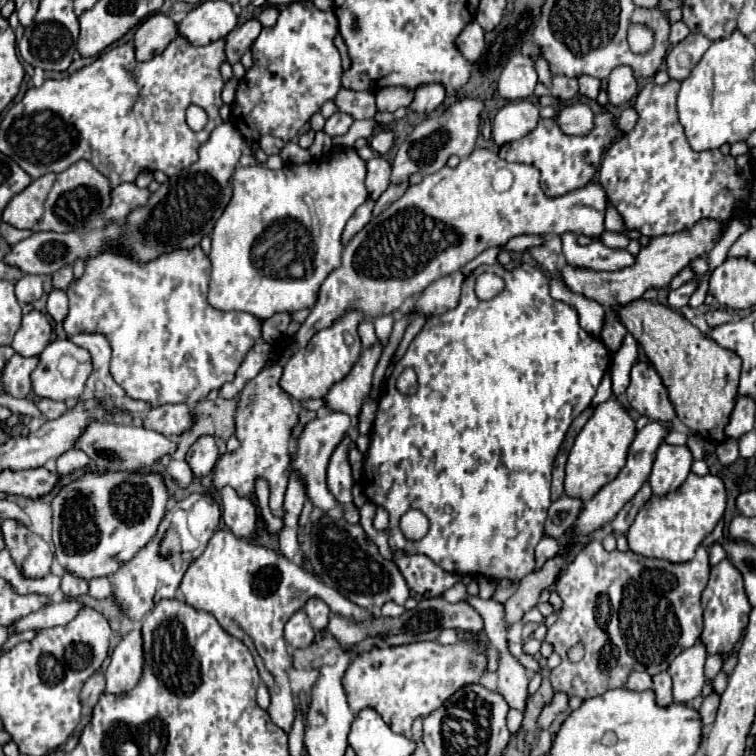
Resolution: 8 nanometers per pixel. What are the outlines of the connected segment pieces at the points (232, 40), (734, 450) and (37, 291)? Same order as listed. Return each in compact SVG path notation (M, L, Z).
M249 20L241 26L237 26L225 40L227 40L227 62L229 64L237 64L241 60L241 56L251 48L251 44L257 40L259 32L261 32L261 24L259 20Z
M729 438L729 440L725 440L723 444L719 444L719 446L717 446L717 456L719 456L721 464L725 464L725 466L733 464L733 462L737 460L737 456L739 456L739 448L737 448L737 440Z
M25 274L15 284L15 296L19 302L35 302L43 296L43 278L37 274Z

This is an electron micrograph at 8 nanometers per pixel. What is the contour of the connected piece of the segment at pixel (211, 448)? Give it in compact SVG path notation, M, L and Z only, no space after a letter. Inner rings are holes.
M201 436L189 448L187 458L185 458L185 462L191 466L193 476L197 476L197 478L203 478L203 476L211 474L217 460L219 460L219 452L217 452L213 436Z

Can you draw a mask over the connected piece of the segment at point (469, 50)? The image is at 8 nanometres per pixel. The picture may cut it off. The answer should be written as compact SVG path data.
M475 20L469 22L459 34L457 48L469 62L477 62L481 58L485 48L485 36L483 36L483 28Z

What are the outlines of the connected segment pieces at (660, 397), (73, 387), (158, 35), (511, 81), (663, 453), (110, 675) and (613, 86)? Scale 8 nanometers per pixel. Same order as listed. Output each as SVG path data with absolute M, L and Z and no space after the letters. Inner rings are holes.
M637 362L631 368L631 384L625 396L627 404L649 420L671 422L675 418L675 408L669 402L667 388L655 368L647 362Z
M65 338L65 340L53 340L41 352L39 364L33 370L33 374L31 374L33 392L35 392L37 398L51 398L51 400L63 400L63 402L77 400L83 394L83 386L85 386L85 380L89 378L91 370L93 370L93 366L91 366L91 356L87 354L87 350L75 346L69 338ZM59 364L61 364L61 370L65 370L65 372L61 372L57 368Z
M161 12L149 16L137 28L133 38L137 58L147 60L147 58L153 58L155 54L161 54L169 46L169 42L175 40L177 36L179 36L179 28L177 28L177 22L171 20L171 16Z
M515 54L515 58L509 58L507 66L503 68L497 88L499 94L507 100L525 100L531 98L535 84L537 72L533 60L529 56Z
M661 444L655 452L653 470L649 474L649 484L655 496L665 496L675 492L691 472L693 456L687 446Z
M139 630L129 632L113 650L105 668L105 692L125 694L131 690L143 672L143 640Z
M619 66L611 72L607 82L607 92L609 92L609 102L613 106L625 106L635 98L637 80L631 74L629 66Z

